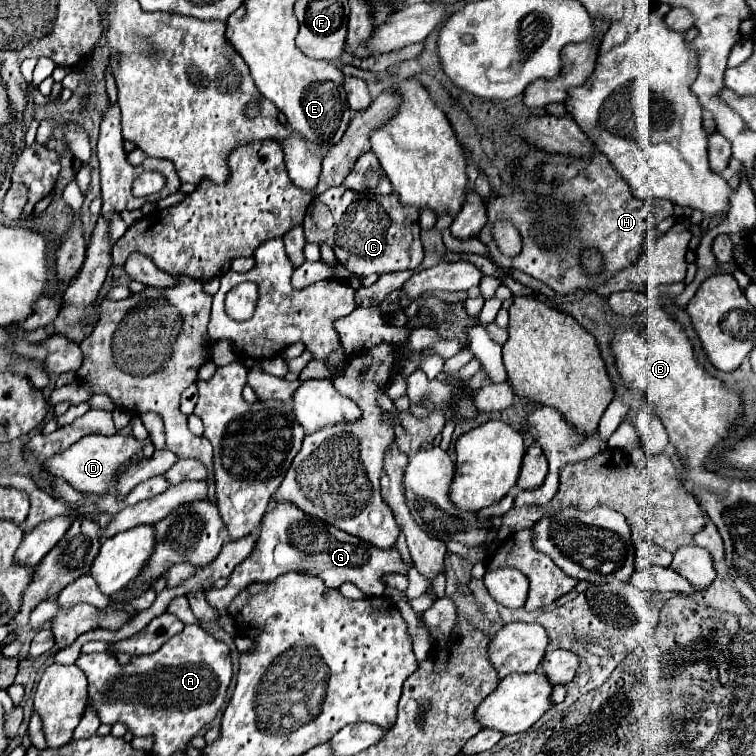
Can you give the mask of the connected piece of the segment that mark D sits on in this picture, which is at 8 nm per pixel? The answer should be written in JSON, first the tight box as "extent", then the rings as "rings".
{"extent":[47,435,149,495],"rings":[[[87,435],[83,437],[79,443],[71,445],[67,451],[63,451],[61,455],[53,457],[51,463],[47,463],[47,471],[51,471],[51,475],[65,479],[67,483],[71,483],[73,489],[89,493],[89,495],[105,495],[111,487],[111,481],[119,475],[119,467],[129,465],[133,455],[139,455],[143,451],[143,447],[149,443],[149,439],[139,441],[133,435],[113,435],[113,437],[103,437],[103,435]]]}

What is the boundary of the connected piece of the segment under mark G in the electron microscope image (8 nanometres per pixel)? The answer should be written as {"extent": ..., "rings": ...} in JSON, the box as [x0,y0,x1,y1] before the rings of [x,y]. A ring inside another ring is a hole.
{"extent":[205,503,413,617],"rings":[[[279,503],[271,511],[267,511],[267,515],[263,517],[263,527],[261,527],[261,535],[259,535],[255,551],[241,565],[237,565],[233,569],[233,573],[229,577],[229,583],[223,589],[213,589],[213,587],[205,589],[205,597],[207,597],[207,603],[213,605],[219,611],[221,617],[229,617],[227,609],[229,609],[231,601],[247,585],[251,585],[255,581],[265,581],[265,583],[273,581],[281,573],[287,573],[287,571],[305,571],[305,573],[317,575],[327,583],[327,587],[335,587],[335,589],[339,585],[351,581],[365,595],[381,597],[383,589],[385,589],[383,577],[389,575],[389,573],[407,573],[411,567],[413,567],[413,563],[405,563],[395,547],[391,547],[391,549],[373,547],[371,543],[367,543],[367,541],[363,541],[359,537],[343,533],[337,527],[331,527],[331,525],[327,525],[327,523],[323,523],[319,519],[313,519],[313,517],[305,515],[301,509],[297,509],[291,503]],[[277,543],[291,545],[303,557],[303,561],[283,565],[283,567],[275,565],[273,549],[275,549]]]}

